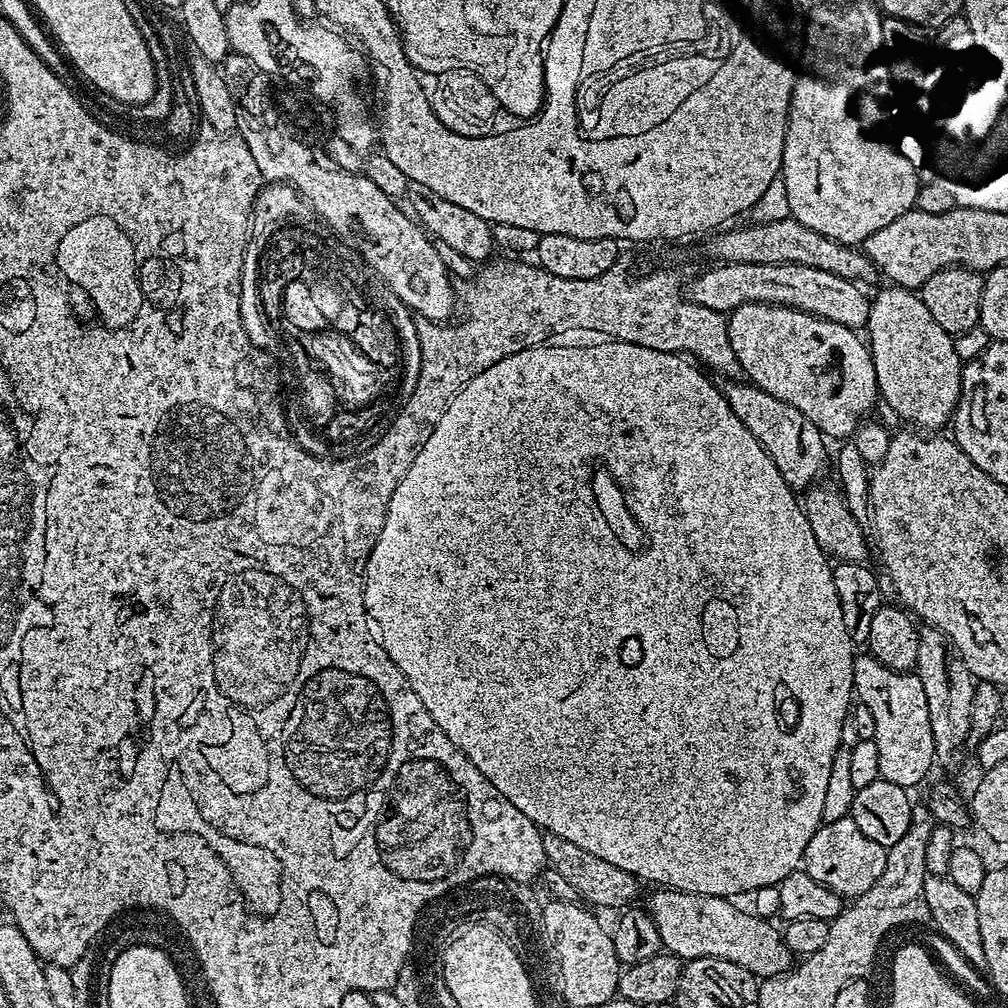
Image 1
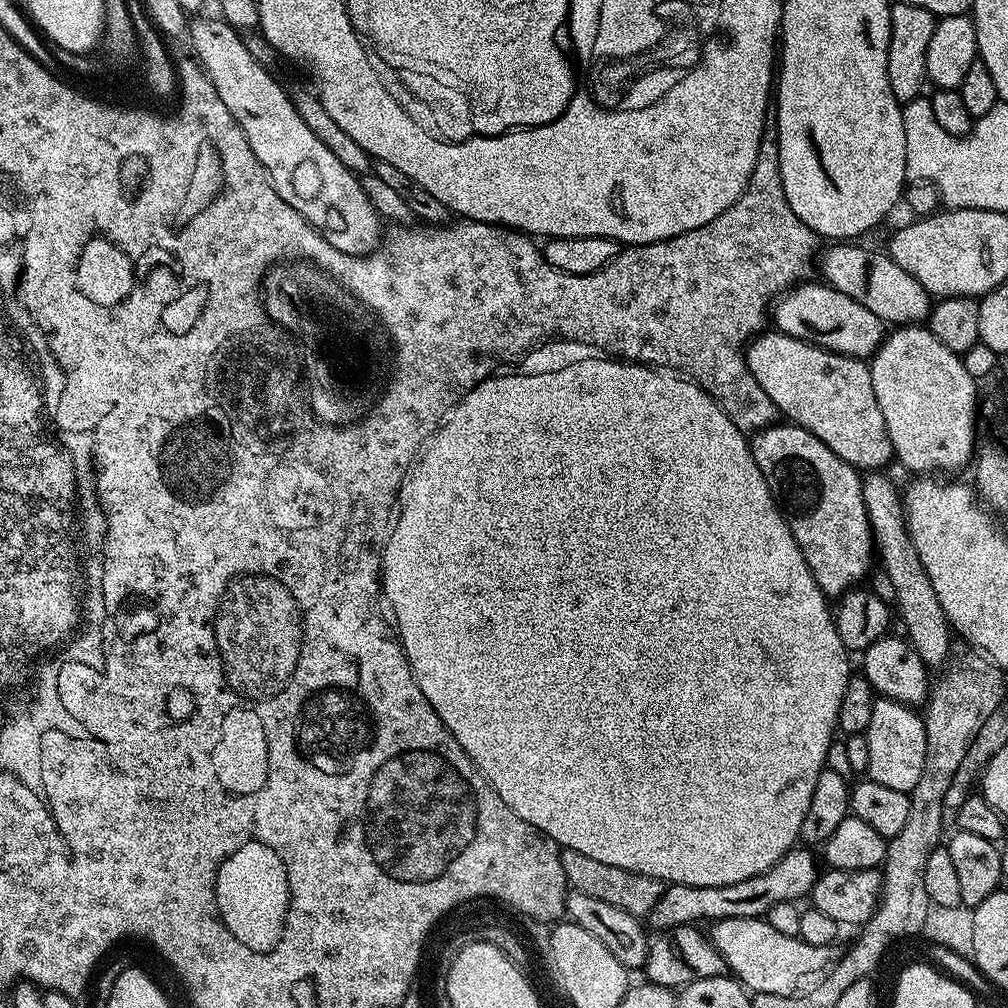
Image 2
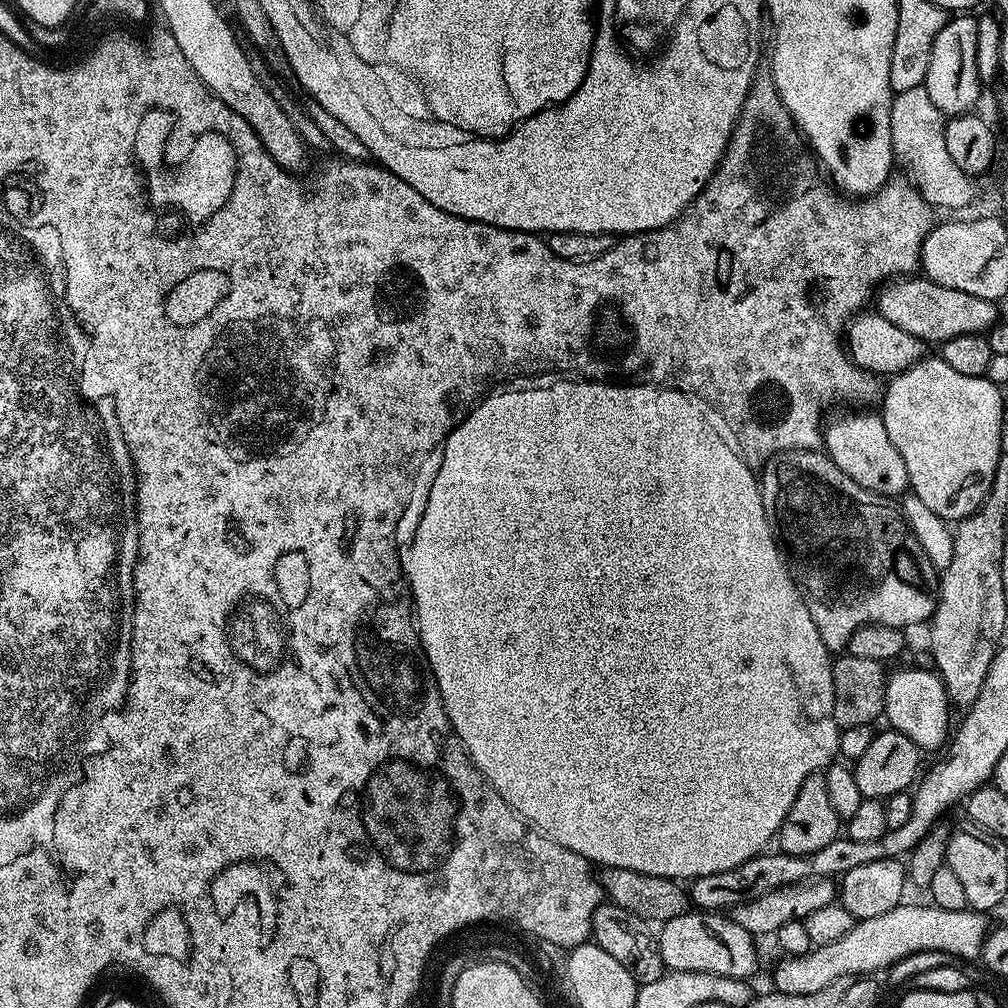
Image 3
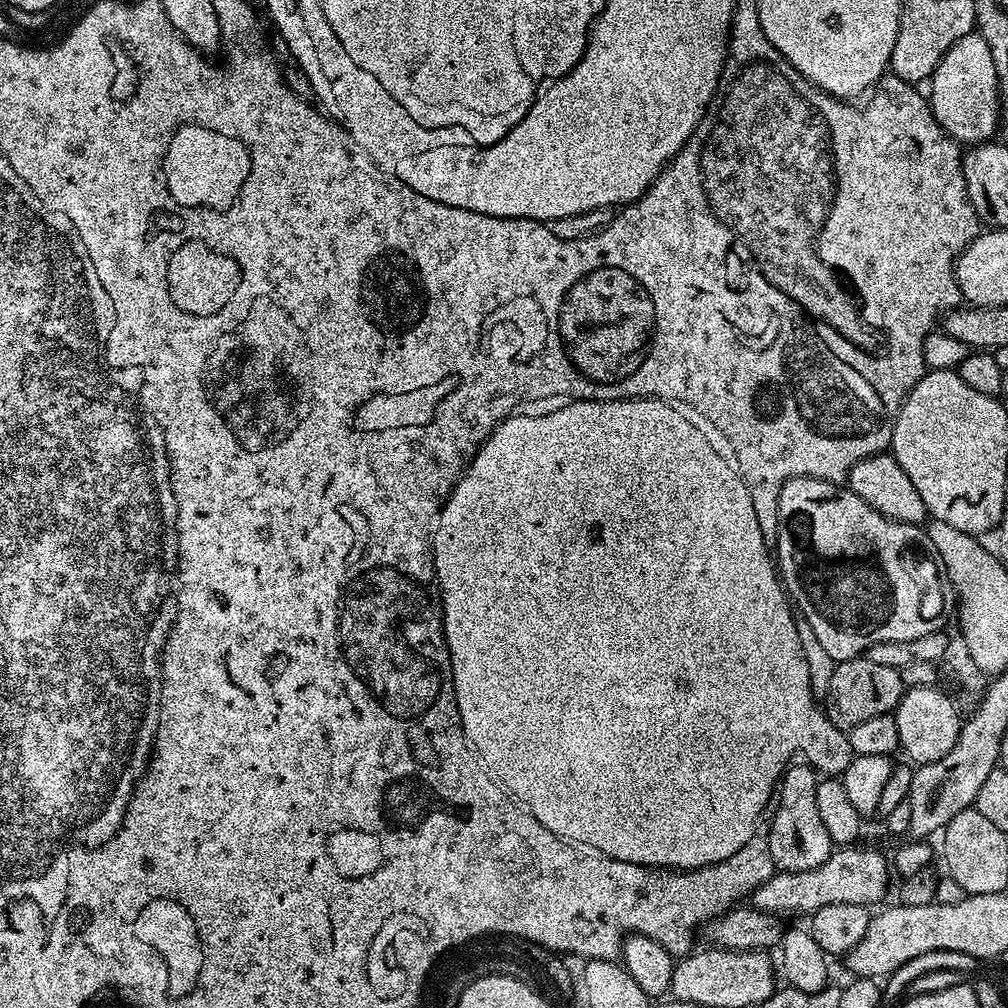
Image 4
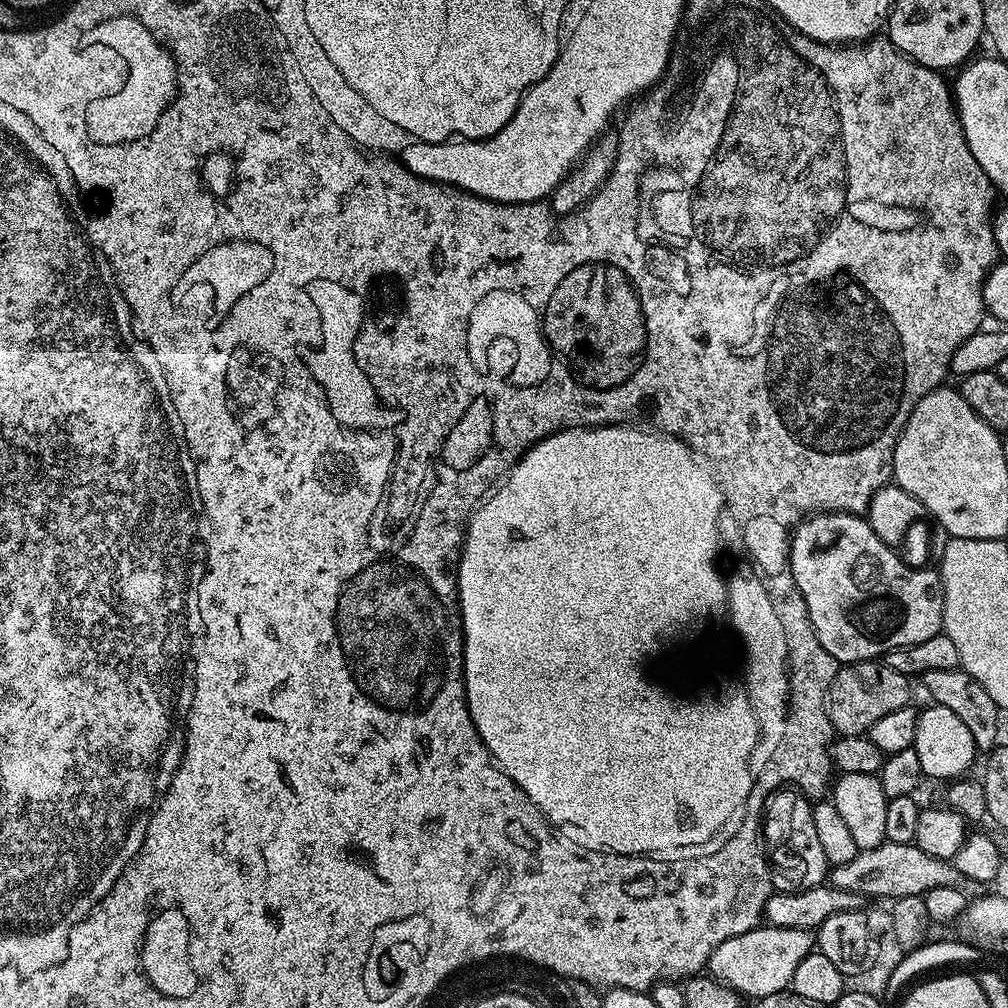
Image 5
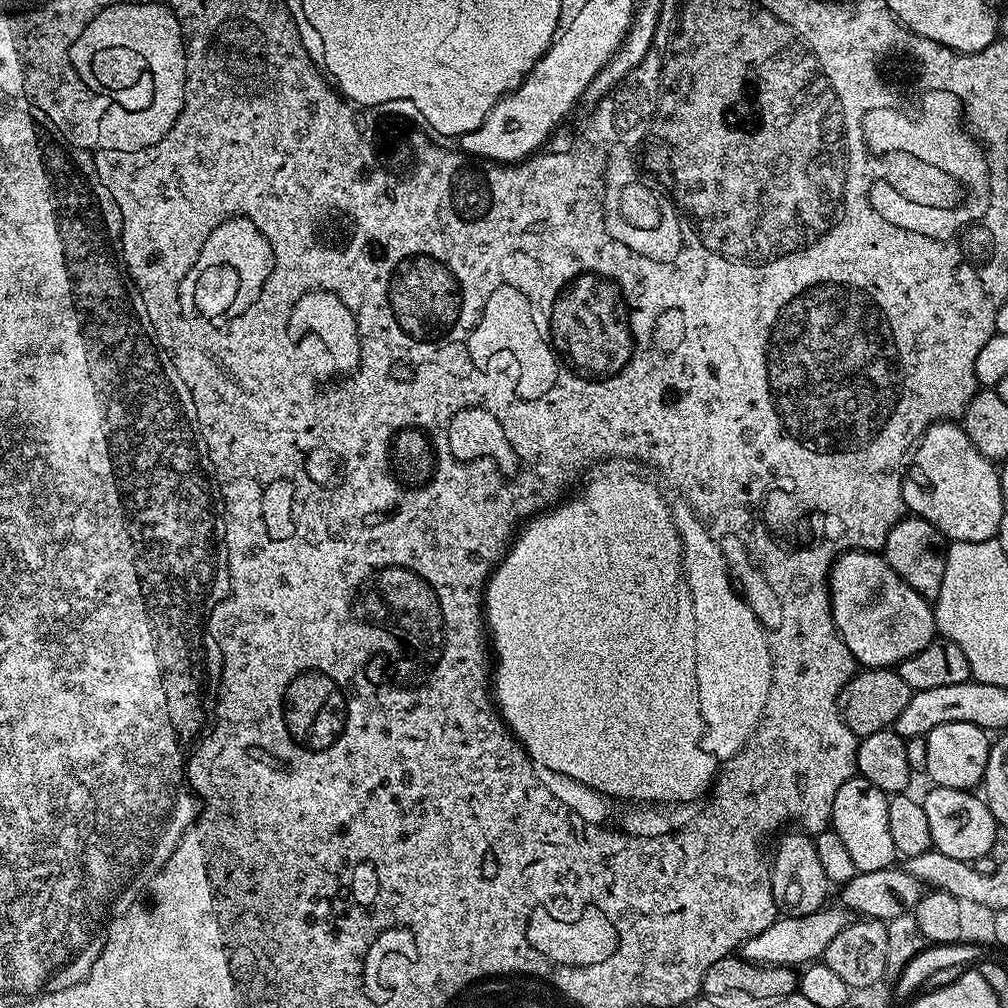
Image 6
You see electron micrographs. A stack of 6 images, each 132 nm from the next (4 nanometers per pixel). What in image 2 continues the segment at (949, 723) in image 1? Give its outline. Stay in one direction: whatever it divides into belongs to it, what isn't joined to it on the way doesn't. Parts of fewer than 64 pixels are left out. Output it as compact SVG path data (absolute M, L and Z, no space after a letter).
M888 528L888 534L888 538L882 538L884 544L878 549L878 556L884 559L884 572L896 595L895 611L897 608L904 619L906 639L929 670L943 669L949 663L948 651L952 648L950 622L938 602L938 594L934 594L934 586L930 586L930 578L918 558L918 550L914 550L912 539L892 536L892 528Z

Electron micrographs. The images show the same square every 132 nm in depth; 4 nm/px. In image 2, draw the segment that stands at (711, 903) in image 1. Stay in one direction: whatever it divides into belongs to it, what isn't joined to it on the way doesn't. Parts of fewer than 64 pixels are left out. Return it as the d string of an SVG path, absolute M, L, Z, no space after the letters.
M734 917L725 920L717 920L711 925L712 934L710 932L710 941L720 952L722 959L726 965L727 971L731 973L735 979L744 985L745 989L752 994L778 994L779 996L795 996L797 995L800 983L807 976L819 977L821 974L829 971L830 965L833 963L833 949L829 946L810 946L806 942L802 942L799 936L787 936L781 931L773 928L768 924L767 919L754 917Z

